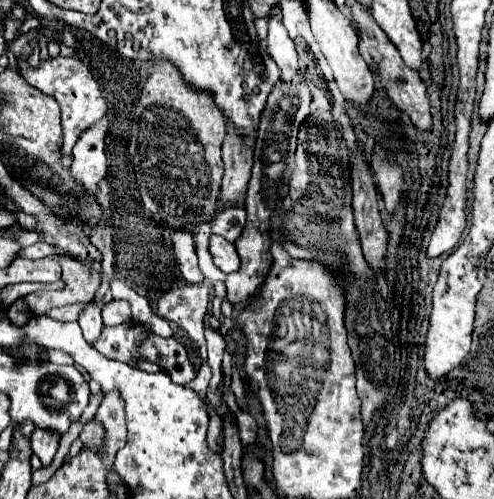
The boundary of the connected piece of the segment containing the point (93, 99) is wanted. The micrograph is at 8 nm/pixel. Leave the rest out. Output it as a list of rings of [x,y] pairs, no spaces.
[[[77,57],[47,59],[37,69],[31,69],[27,65],[27,61],[19,61],[19,67],[21,67],[21,75],[33,87],[37,87],[39,91],[57,99],[57,103],[61,107],[61,123],[63,123],[63,153],[65,153],[63,167],[69,167],[71,165],[71,149],[73,149],[75,141],[79,139],[79,133],[83,133],[83,129],[87,129],[89,125],[93,125],[107,113],[107,103],[101,95],[99,83],[93,79],[89,67]]]

